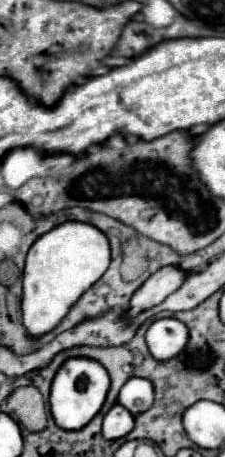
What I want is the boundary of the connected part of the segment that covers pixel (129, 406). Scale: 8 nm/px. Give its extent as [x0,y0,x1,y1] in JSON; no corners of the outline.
[118,378,154,416]

